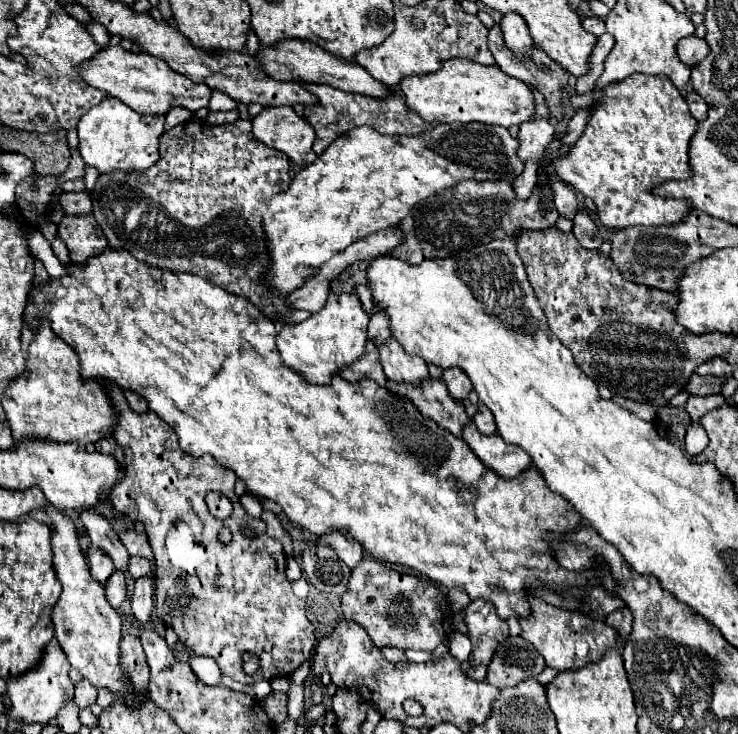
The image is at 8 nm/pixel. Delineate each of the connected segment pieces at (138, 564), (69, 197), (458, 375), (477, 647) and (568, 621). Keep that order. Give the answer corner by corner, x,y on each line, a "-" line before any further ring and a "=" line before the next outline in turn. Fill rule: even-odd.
131,556
129,564
127,564
127,572
131,574
131,578
141,578
149,572
149,560
141,558
141,556
=
63,192
59,196
59,204
63,206
65,214
87,214
91,210
91,194
83,192
=
449,368
443,372
443,380
447,382
447,388
451,392
453,398
465,400
465,396
473,390
473,384
469,380
469,376
461,370
461,368
=
483,598
473,600
465,608
467,636
473,642
473,652
469,656
471,666
487,666
495,648
509,636
507,622
501,620
495,612
495,606
=
533,596
529,598
529,602
531,602
531,610
533,610
533,612
531,612
531,616
529,616
527,620
519,620
519,624
521,624
521,628
523,628
521,636
523,636
525,640
529,640
529,642
539,650
539,654
545,658
547,666
551,666
551,668
555,668
555,670
559,670
559,672
563,672
563,670
579,670
579,668
583,668
583,666
587,664
585,660
579,660
579,658
575,656
575,644
577,644
583,636
585,636
585,638
589,636
589,650
591,650
591,652
589,652
589,662
599,660
599,658
603,656
605,648
615,646
615,642
617,642
615,630
609,628
609,626
603,624
603,622
595,622
595,620
591,620
591,618
579,614
579,612
555,608
555,606
543,602
543,600
539,600
539,598
533,598
-
597,634
605,636
607,642
599,646
597,640
595,640

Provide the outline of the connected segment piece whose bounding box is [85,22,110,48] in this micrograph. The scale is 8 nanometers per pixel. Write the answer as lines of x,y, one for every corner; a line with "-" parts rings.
91,22
89,24
86,24
85,27
87,28
87,31
91,34
91,36
93,36
95,42
102,48
105,48
110,39
105,26
96,22

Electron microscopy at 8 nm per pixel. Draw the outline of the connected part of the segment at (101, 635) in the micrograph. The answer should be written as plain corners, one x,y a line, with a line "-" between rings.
45,506
45,512
51,516
55,528
51,536
53,544
53,564
63,584
63,592
53,608
53,624
55,624
55,638
65,652
71,666
79,668
81,676
87,678
95,688
109,688
117,700
129,704
131,708
141,706
145,700
143,696
135,694
127,686
127,674
123,674
119,666
119,642
121,642
121,616
117,614
111,604
105,600
103,584
93,580
89,572
89,564
79,548
79,538
75,532
75,524
69,516
59,512
57,508

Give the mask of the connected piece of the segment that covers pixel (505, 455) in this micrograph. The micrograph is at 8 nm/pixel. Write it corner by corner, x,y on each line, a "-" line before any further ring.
473,422
463,428
463,440
487,468
503,478
519,476
527,466
531,466
531,458
527,456
527,452
507,444
499,434
481,434

